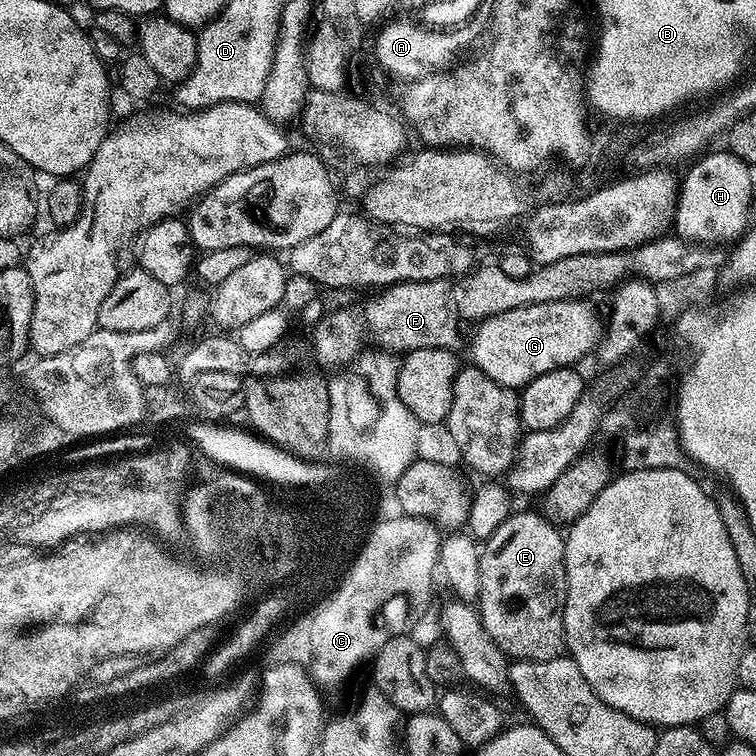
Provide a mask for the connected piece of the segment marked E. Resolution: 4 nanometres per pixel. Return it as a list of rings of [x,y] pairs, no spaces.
[[[513,511],[512,515],[506,518],[506,522],[502,522],[502,526],[498,526],[498,530],[494,530],[494,534],[490,534],[490,538],[483,541],[480,550],[480,577],[482,578],[482,586],[478,597],[478,611],[486,626],[486,634],[490,634],[490,638],[494,638],[494,642],[498,642],[498,646],[505,656],[517,660],[546,661],[553,660],[555,656],[565,655],[564,607],[566,606],[568,583],[566,582],[566,562],[564,561],[564,536],[546,517],[539,516],[536,512]]]

